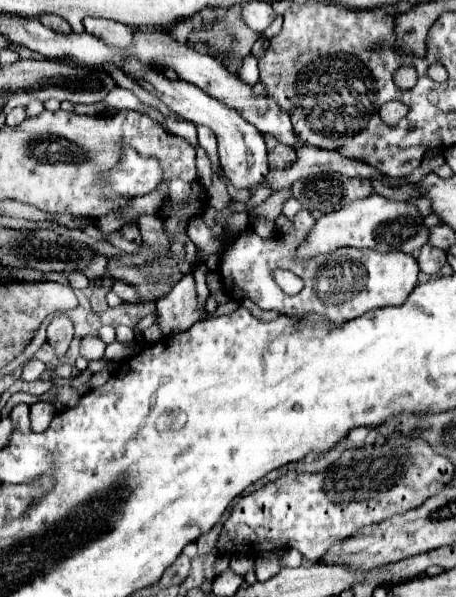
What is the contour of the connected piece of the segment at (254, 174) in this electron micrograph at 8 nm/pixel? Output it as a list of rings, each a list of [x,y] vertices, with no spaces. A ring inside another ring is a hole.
[[[129,59],[127,63],[121,65],[121,69],[125,71],[125,75],[133,77],[141,87],[145,87],[147,91],[155,93],[169,109],[173,109],[185,121],[191,121],[195,125],[207,125],[217,135],[221,167],[223,167],[227,179],[235,187],[249,189],[251,185],[259,183],[263,179],[263,175],[267,175],[267,149],[265,149],[263,135],[253,125],[249,125],[249,121],[245,121],[235,109],[227,107],[225,103],[209,97],[207,93],[203,93],[195,85],[189,85],[189,83],[185,83],[181,79],[169,81],[163,75],[161,69],[149,69],[149,67],[141,65],[139,61],[131,61]]]

